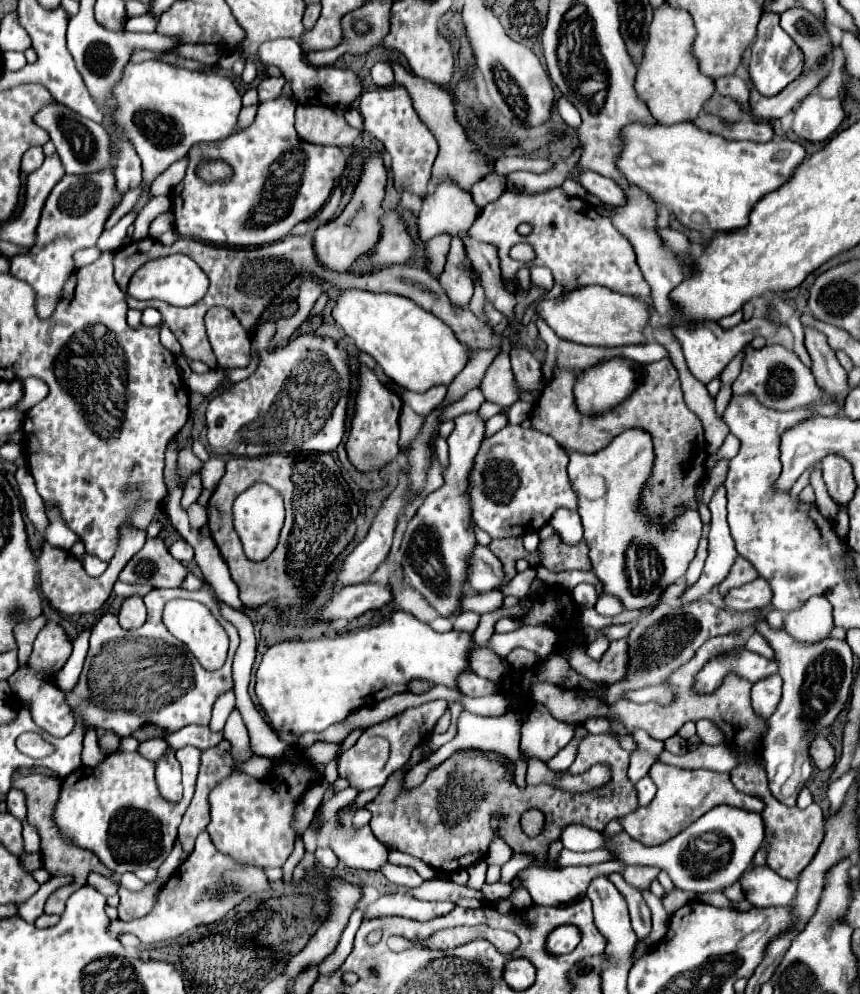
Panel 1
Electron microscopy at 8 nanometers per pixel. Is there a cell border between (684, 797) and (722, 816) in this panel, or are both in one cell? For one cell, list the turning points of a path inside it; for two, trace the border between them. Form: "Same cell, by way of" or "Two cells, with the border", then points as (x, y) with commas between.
Two cells, with the border (684, 828), (687, 828), (692, 822), (704, 816), (706, 812), (718, 806), (733, 806), (750, 812)

